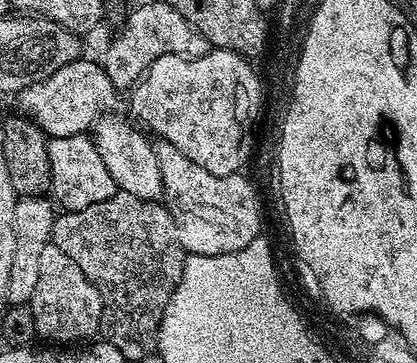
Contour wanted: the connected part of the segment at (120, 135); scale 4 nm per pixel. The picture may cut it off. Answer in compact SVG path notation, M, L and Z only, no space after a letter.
M101 114L90 128L90 138L98 149L98 157L102 157L106 170L110 173L110 177L114 177L119 190L130 193L134 197L159 200L164 194L160 168L161 156L156 155L151 141L147 139L149 136L139 126L131 127L122 116L116 114Z

